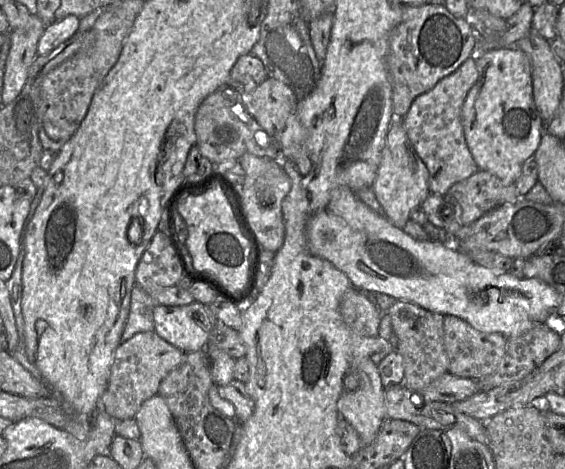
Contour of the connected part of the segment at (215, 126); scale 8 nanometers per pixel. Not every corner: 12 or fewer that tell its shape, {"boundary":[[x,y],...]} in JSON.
{"boundary":[[230,87],[199,105],[196,145],[214,165],[282,158]]}

